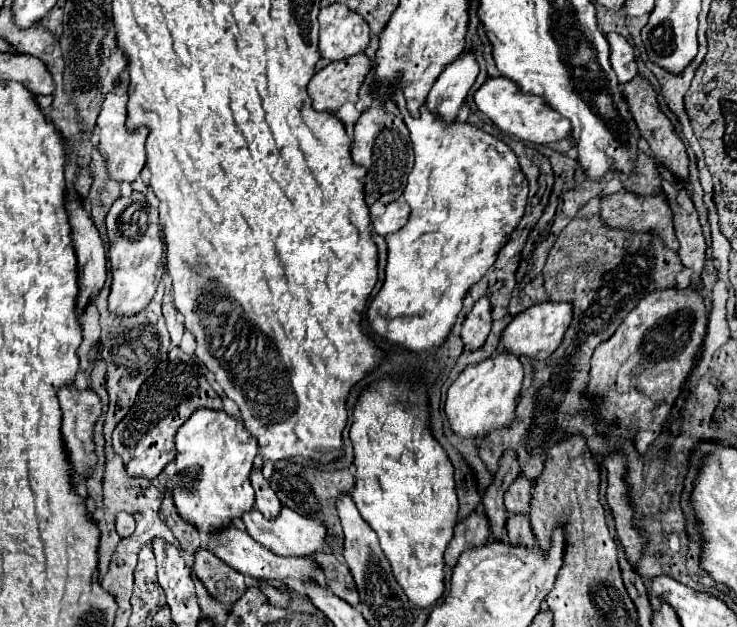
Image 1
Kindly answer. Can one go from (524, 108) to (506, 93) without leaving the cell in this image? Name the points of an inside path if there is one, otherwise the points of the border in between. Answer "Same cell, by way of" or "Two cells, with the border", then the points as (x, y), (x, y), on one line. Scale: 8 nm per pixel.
Same cell, by way of (518, 103)

